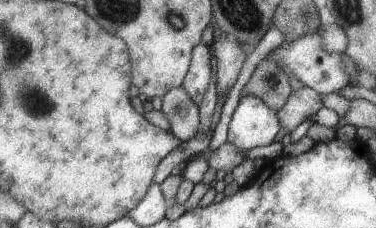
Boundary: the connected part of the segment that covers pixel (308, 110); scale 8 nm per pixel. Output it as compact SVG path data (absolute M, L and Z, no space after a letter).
M304 86L293 91L286 105L278 109L277 113L281 126L291 133L306 119L315 118L322 107L321 94L310 87Z

